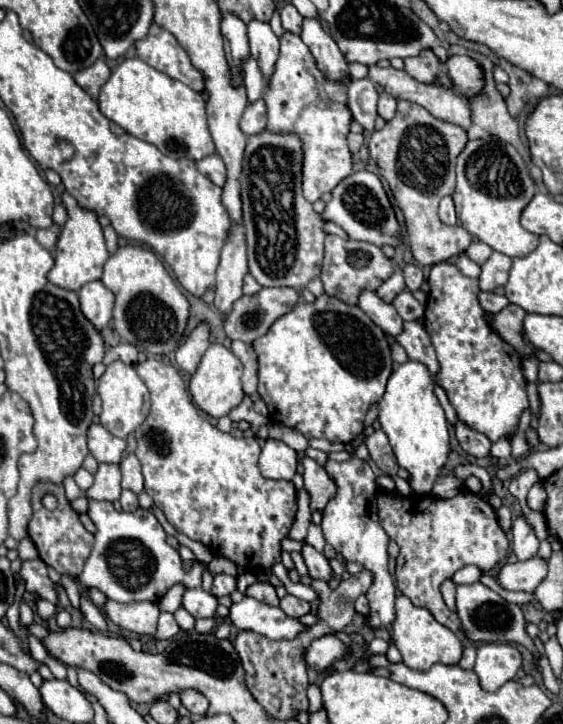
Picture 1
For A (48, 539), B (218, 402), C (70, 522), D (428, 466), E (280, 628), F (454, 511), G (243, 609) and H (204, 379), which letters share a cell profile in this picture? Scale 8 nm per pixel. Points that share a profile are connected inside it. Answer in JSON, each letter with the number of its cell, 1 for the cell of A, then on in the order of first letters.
{"A":1,"B":2,"C":1,"D":3,"E":4,"F":5,"G":4,"H":2}

